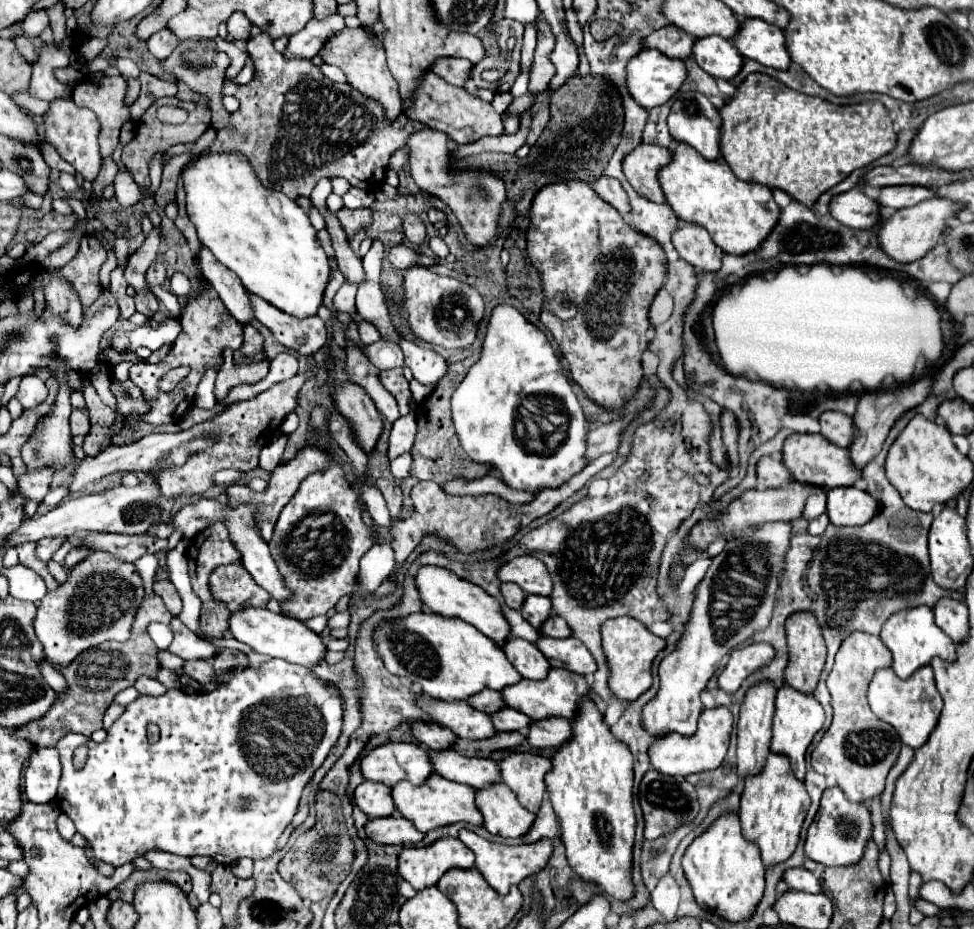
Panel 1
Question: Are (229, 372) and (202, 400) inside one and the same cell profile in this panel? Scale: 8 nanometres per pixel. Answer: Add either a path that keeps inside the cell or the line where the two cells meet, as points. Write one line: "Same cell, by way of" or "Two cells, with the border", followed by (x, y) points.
Two cells, with the border (217, 402), (214, 395), (214, 391), (218, 370)

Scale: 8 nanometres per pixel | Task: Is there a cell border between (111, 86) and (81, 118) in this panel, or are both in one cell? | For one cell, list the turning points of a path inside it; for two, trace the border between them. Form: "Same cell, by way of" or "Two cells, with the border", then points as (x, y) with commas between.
Two cells, with the border (69, 92), (72, 94), (74, 101), (80, 107), (91, 109), (96, 114), (96, 117), (98, 118), (100, 124), (99, 150), (100, 155), (103, 158)

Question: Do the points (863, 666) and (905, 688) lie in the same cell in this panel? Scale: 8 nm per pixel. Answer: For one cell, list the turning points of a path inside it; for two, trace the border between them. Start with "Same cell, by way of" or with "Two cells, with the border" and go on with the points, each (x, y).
Two cells, with the border (892, 666), (878, 669), (874, 673), (873, 679), (869, 684), (867, 696), (873, 714), (878, 719), (883, 719), (890, 723), (898, 732), (903, 744)

